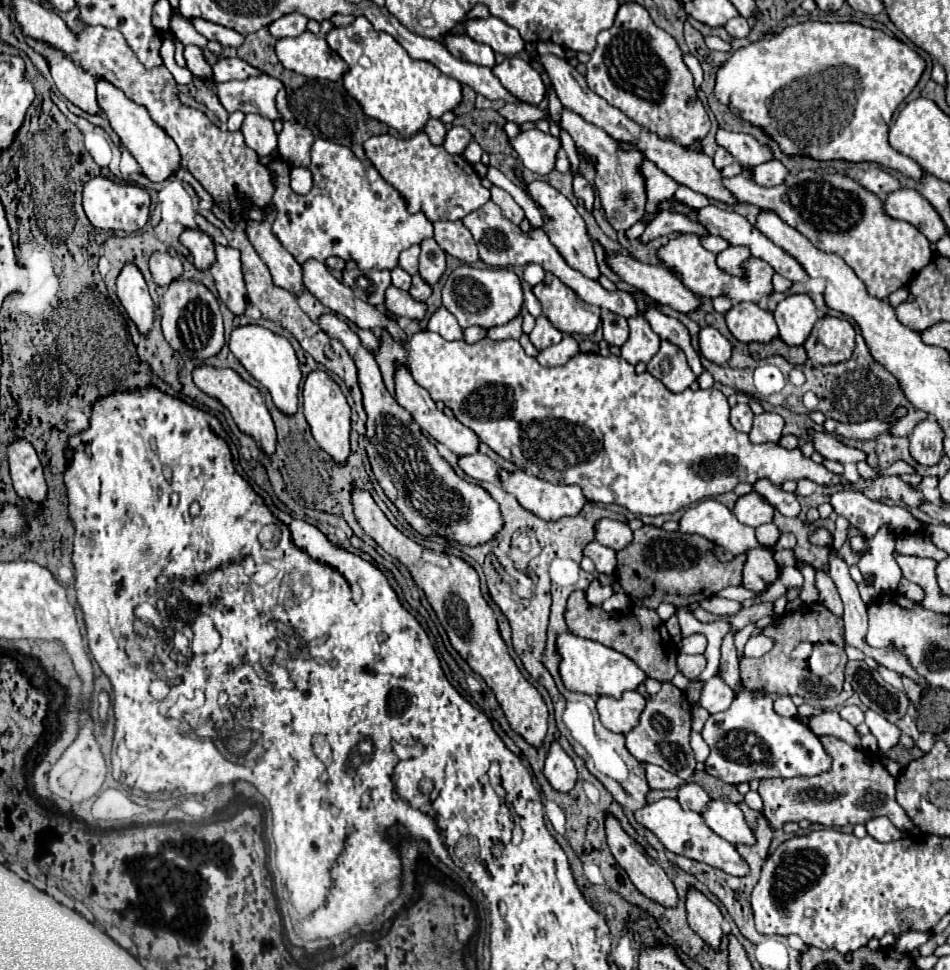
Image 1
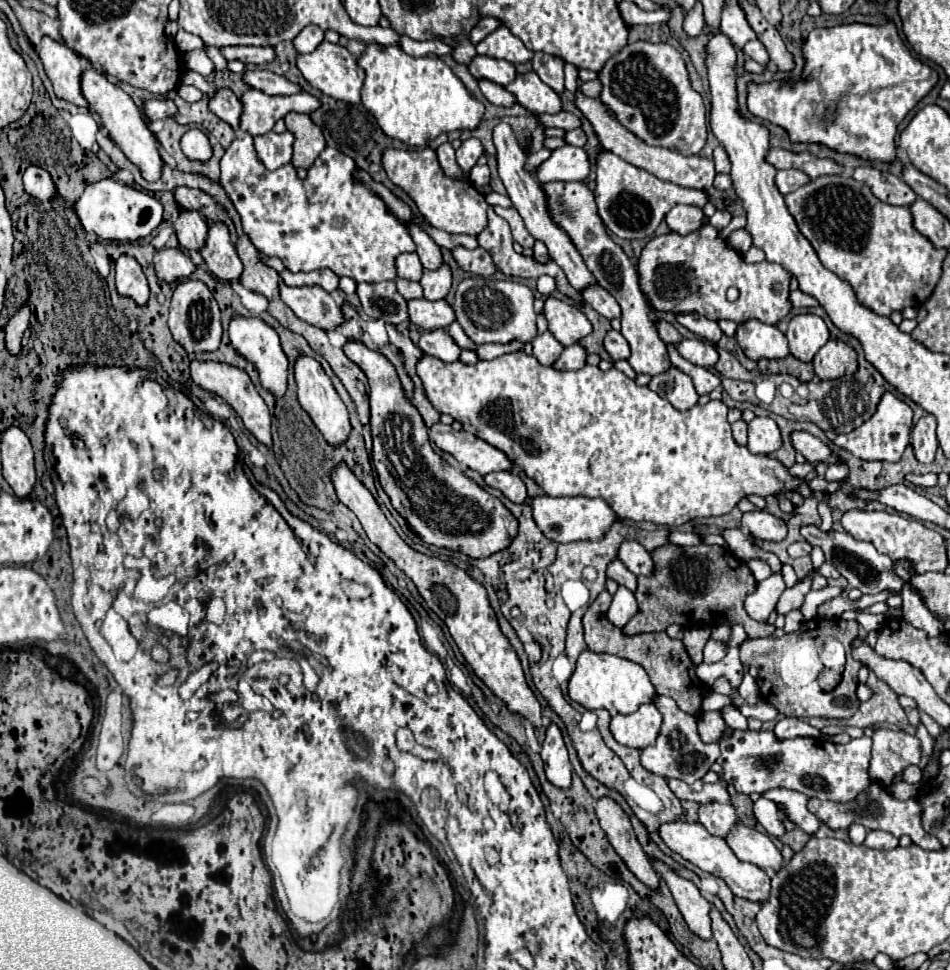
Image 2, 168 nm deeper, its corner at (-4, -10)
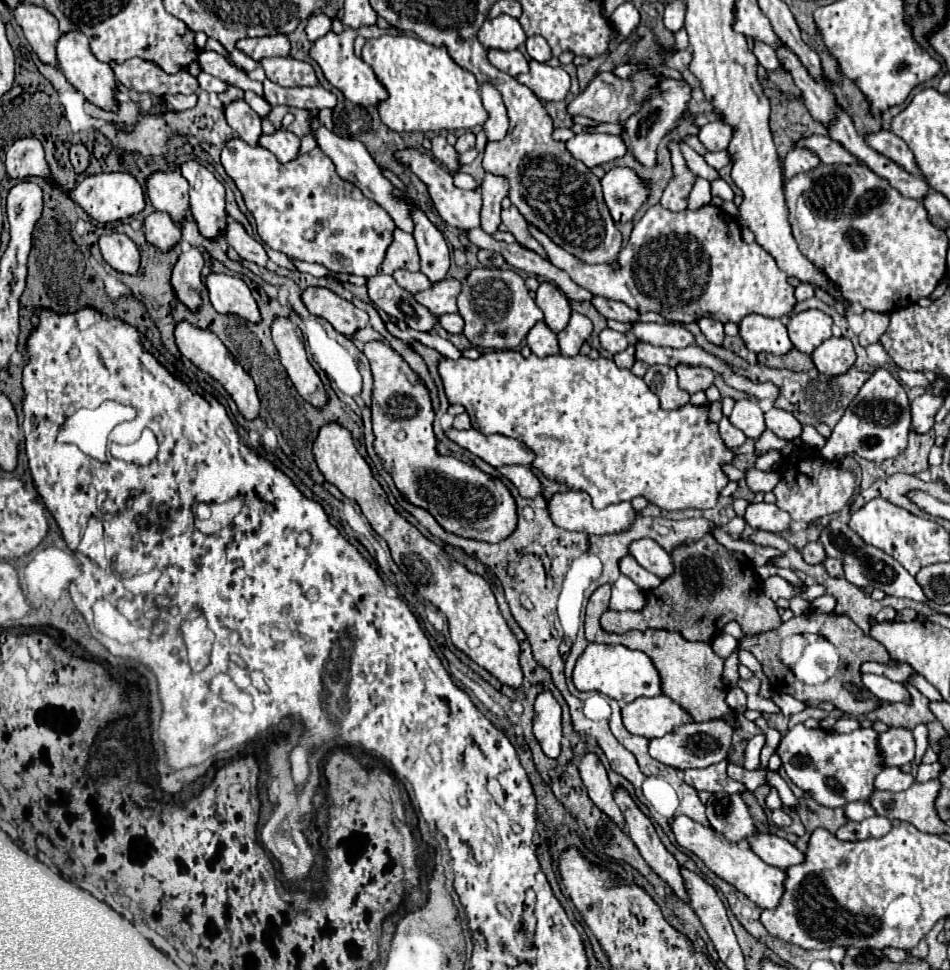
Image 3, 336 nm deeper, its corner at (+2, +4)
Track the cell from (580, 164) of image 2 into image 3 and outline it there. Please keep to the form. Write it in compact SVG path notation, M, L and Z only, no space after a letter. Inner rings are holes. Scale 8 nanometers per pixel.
M576 134L566 142L566 150L588 168L610 162L626 154L626 146L622 138L612 134Z

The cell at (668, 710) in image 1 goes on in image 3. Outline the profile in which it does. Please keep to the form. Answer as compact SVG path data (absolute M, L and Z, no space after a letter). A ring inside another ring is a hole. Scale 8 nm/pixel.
M716 718L708 722L686 722L674 728L670 734L662 738L652 738L648 744L648 754L672 768L688 770L688 768L706 768L716 764L718 760L726 760L732 754L732 724L728 718Z

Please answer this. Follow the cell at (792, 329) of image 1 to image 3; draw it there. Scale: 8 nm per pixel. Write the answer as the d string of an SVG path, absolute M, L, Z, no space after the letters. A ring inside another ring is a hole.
M820 310L798 312L790 316L788 334L800 352L812 354L814 348L832 336L832 318Z

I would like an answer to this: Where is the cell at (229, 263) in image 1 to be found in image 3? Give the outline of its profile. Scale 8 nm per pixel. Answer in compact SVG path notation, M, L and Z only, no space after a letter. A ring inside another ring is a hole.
M186 162L180 168L182 176L190 184L190 206L198 230L208 240L220 240L226 234L226 208L224 208L224 186L196 162Z

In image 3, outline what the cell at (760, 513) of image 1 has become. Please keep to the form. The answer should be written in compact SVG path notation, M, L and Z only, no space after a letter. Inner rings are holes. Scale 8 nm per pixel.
M758 502L758 504L748 504L746 512L744 512L744 520L758 530L766 530L766 532L782 532L790 526L790 516L788 512L782 512L776 504L766 504L766 502Z

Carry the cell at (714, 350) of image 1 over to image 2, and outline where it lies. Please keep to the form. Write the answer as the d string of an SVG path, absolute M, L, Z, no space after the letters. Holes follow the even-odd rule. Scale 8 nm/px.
M700 338L680 340L674 346L682 358L686 358L688 362L692 362L696 366L714 366L718 360L718 352L716 352L714 344L700 340Z

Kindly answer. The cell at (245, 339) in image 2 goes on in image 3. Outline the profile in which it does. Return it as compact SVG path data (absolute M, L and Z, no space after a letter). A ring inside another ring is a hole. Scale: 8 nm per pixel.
M210 274L206 278L206 286L210 292L210 302L220 314L234 314L254 324L262 320L258 304L242 278L226 274Z

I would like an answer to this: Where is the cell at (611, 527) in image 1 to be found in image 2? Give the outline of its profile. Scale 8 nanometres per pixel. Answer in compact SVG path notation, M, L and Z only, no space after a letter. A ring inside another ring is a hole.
M626 540L620 546L618 558L626 564L626 568L630 572L634 572L636 576L652 576L656 572L656 566L652 562L652 556L648 550L644 550L642 544L638 544L636 540Z

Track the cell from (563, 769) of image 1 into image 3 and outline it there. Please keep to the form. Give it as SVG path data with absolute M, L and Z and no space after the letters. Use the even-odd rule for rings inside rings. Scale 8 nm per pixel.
M542 692L534 704L534 736L548 758L560 756L560 704L552 692Z

